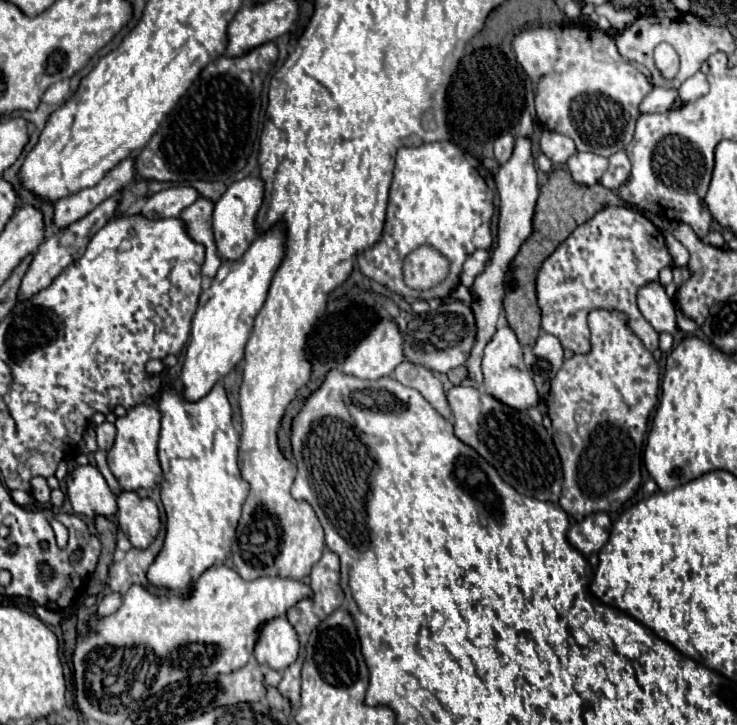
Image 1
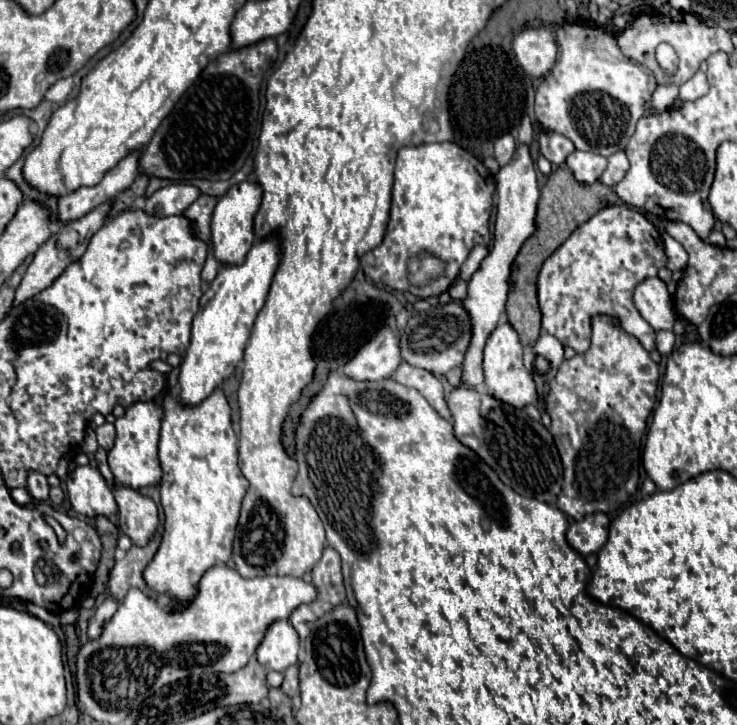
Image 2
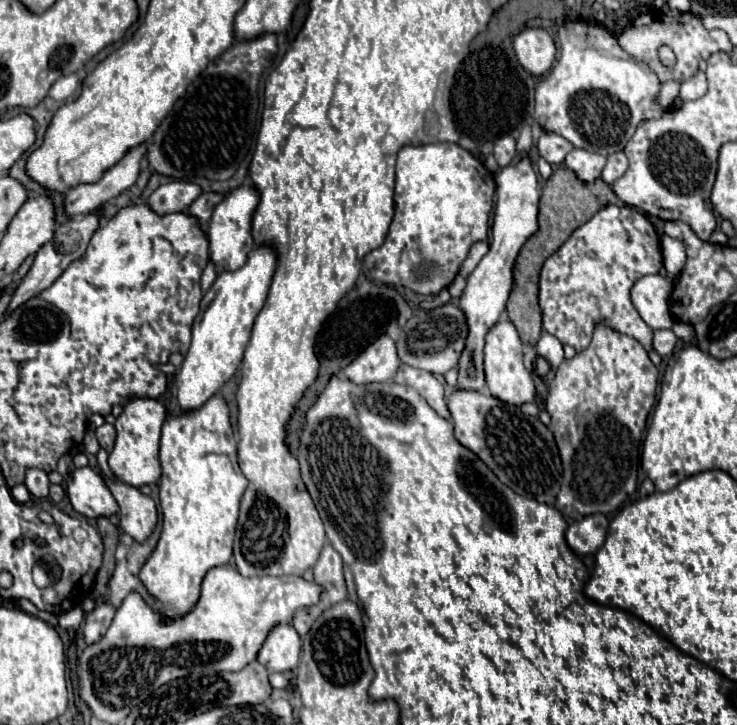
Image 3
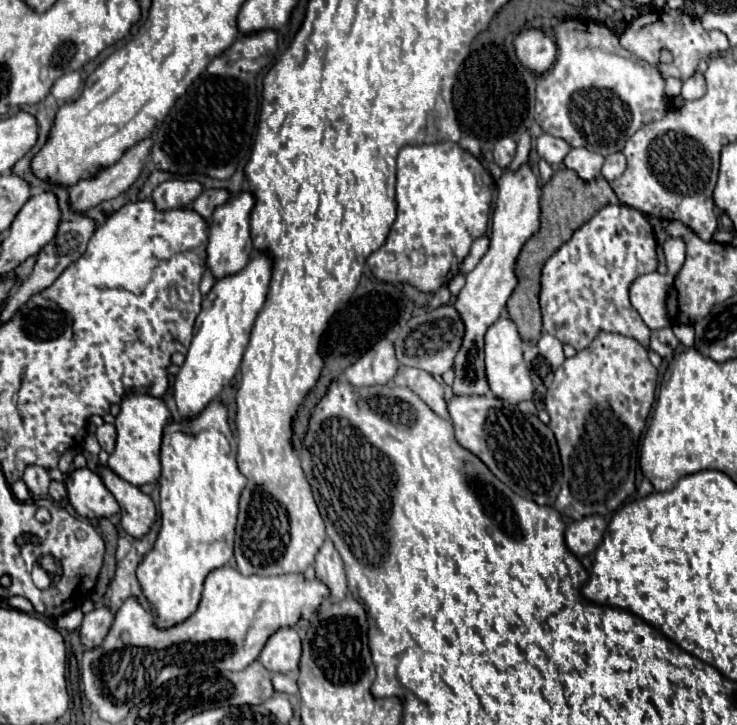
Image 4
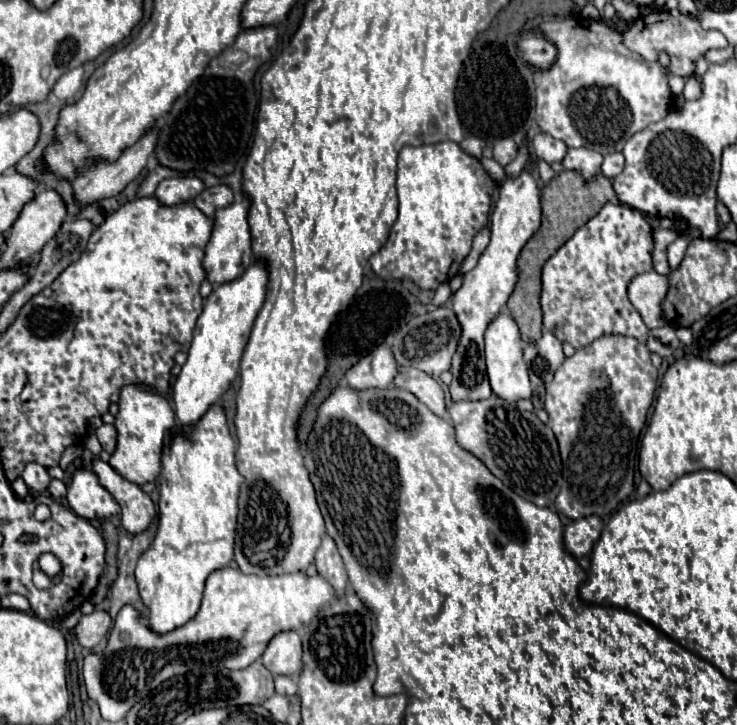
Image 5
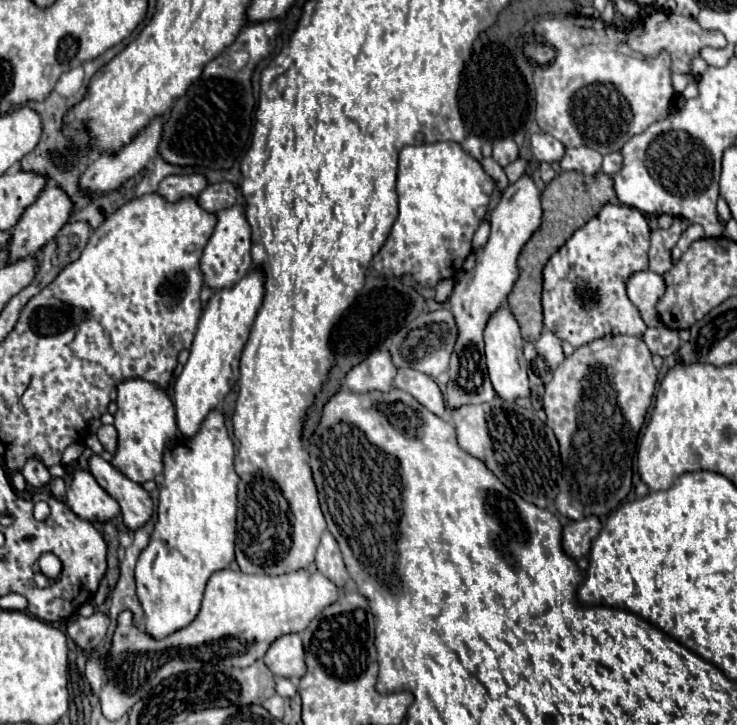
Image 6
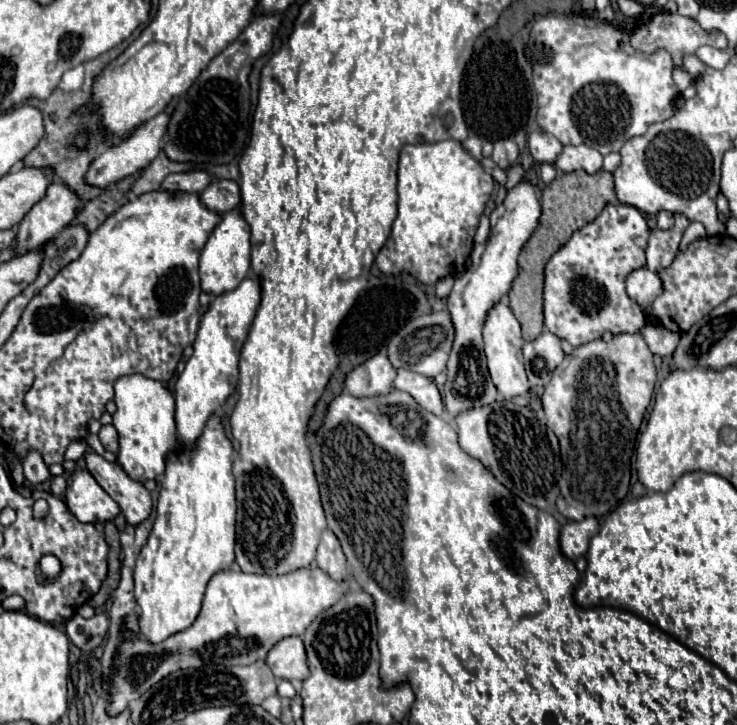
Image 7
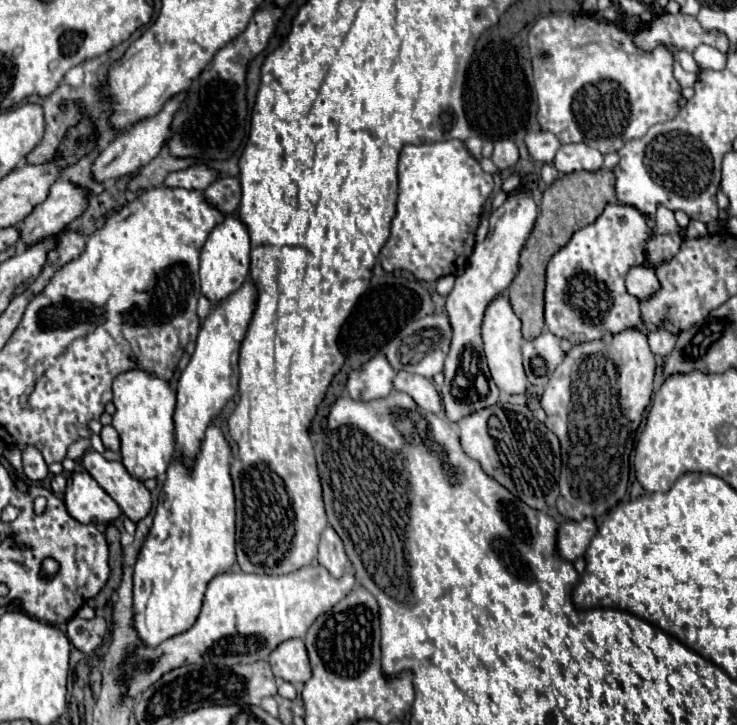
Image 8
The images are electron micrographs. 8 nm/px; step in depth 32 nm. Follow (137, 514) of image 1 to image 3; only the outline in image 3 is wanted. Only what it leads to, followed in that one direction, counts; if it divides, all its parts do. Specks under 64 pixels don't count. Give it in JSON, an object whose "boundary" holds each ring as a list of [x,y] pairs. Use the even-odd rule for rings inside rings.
{"boundary":[[[116,476],[106,478],[106,486],[120,506],[120,528],[134,540],[144,542],[158,520],[154,500],[142,494],[138,488],[120,482]]]}

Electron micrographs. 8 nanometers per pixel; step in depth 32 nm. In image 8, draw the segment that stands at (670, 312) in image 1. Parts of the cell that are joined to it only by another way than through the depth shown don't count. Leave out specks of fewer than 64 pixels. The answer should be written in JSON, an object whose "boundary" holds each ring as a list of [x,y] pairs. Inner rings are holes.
{"boundary":[[[632,266],[630,272],[626,274],[626,288],[632,296],[636,296],[638,300],[644,300],[644,298],[652,296],[652,292],[656,292],[658,280],[650,268]]]}

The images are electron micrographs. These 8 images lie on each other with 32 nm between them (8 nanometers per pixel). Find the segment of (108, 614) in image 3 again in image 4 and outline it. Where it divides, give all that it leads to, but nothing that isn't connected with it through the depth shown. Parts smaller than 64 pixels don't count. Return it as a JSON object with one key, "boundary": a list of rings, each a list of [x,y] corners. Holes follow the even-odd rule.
{"boundary":[[[96,608],[90,614],[84,614],[84,620],[78,628],[80,632],[80,642],[90,650],[102,644],[102,640],[106,638],[110,626],[112,626],[114,616],[110,614],[108,608]]]}

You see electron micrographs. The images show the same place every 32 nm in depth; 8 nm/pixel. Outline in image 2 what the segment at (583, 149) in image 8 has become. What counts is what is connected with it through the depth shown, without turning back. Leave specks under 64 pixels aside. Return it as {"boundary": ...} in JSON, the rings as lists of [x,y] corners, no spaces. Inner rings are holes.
{"boundary":[[[574,150],[568,158],[566,158],[566,166],[574,172],[576,180],[582,184],[592,184],[596,182],[604,168],[606,168],[606,158],[594,152],[582,152],[582,150]]]}

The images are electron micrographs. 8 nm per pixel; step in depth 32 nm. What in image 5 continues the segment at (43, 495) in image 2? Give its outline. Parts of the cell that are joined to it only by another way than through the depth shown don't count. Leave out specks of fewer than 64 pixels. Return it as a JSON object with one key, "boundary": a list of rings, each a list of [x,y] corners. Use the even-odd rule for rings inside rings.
{"boundary":[[[28,462],[26,468],[24,468],[24,472],[22,472],[22,478],[28,484],[28,488],[34,490],[36,494],[44,492],[46,486],[50,484],[48,470],[42,464],[38,464],[38,462]]]}

